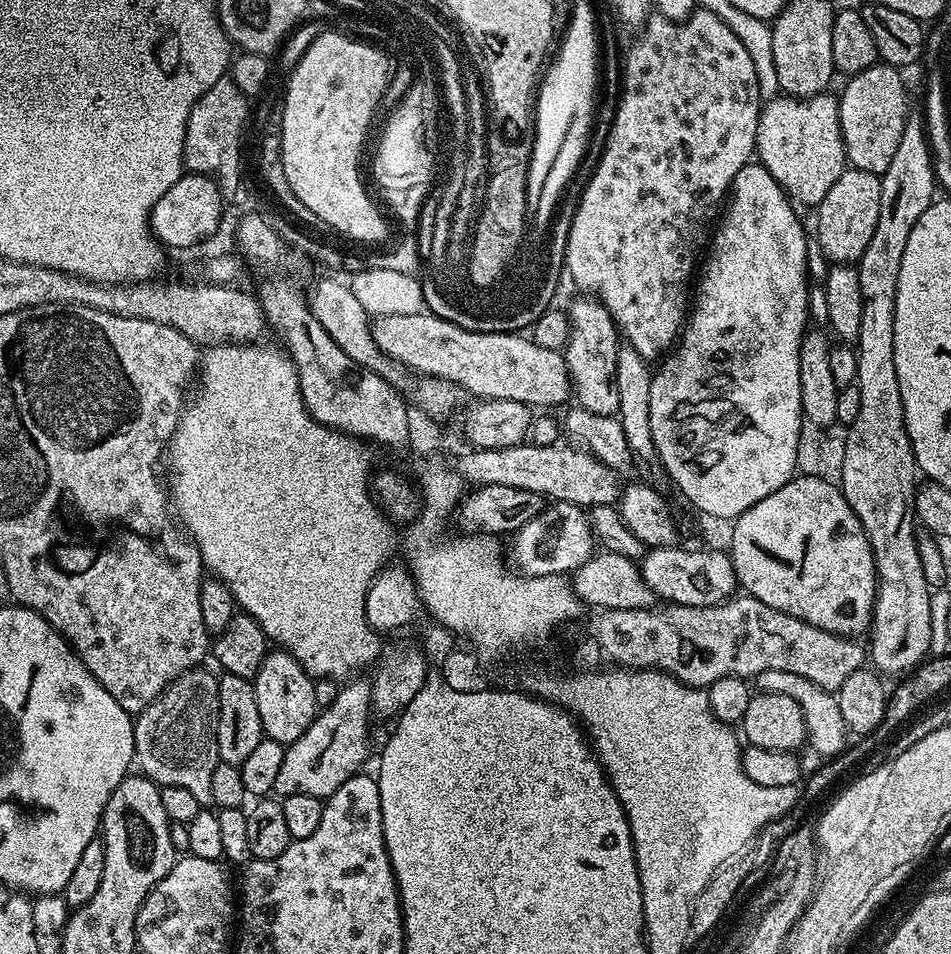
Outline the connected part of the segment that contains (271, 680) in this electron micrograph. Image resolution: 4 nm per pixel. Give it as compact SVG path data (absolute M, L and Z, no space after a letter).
M269 651L254 681L254 698L258 698L258 718L262 718L265 737L285 746L293 744L316 721L316 680L289 652Z

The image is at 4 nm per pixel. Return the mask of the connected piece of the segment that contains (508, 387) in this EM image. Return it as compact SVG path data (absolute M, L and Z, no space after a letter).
M428 310L414 314L377 316L371 321L374 342L390 358L396 359L420 376L437 376L463 389L469 397L480 400L513 400L527 404L533 410L552 410L570 396L568 367L557 349L536 343L535 339L517 332L471 332Z

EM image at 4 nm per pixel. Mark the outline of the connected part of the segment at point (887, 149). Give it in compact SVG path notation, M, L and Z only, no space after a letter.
M877 62L862 70L856 76L847 77L845 86L838 92L840 105L840 129L847 163L858 170L866 170L870 174L881 177L893 161L894 150L898 150L898 142L902 139L903 126L906 119L904 113L904 96L900 91L904 88L904 80L891 64Z

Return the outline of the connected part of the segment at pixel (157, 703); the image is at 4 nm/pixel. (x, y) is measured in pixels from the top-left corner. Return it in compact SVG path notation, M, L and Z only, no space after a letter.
M197 666L177 676L150 706L146 706L132 725L135 763L139 771L158 786L182 786L198 798L201 806L212 804L210 781L214 766L222 761L218 754L219 679Z

